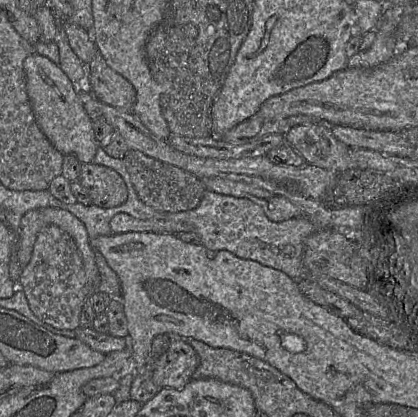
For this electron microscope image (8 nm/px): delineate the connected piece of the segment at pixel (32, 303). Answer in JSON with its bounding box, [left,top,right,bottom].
[16,225,88,330]

